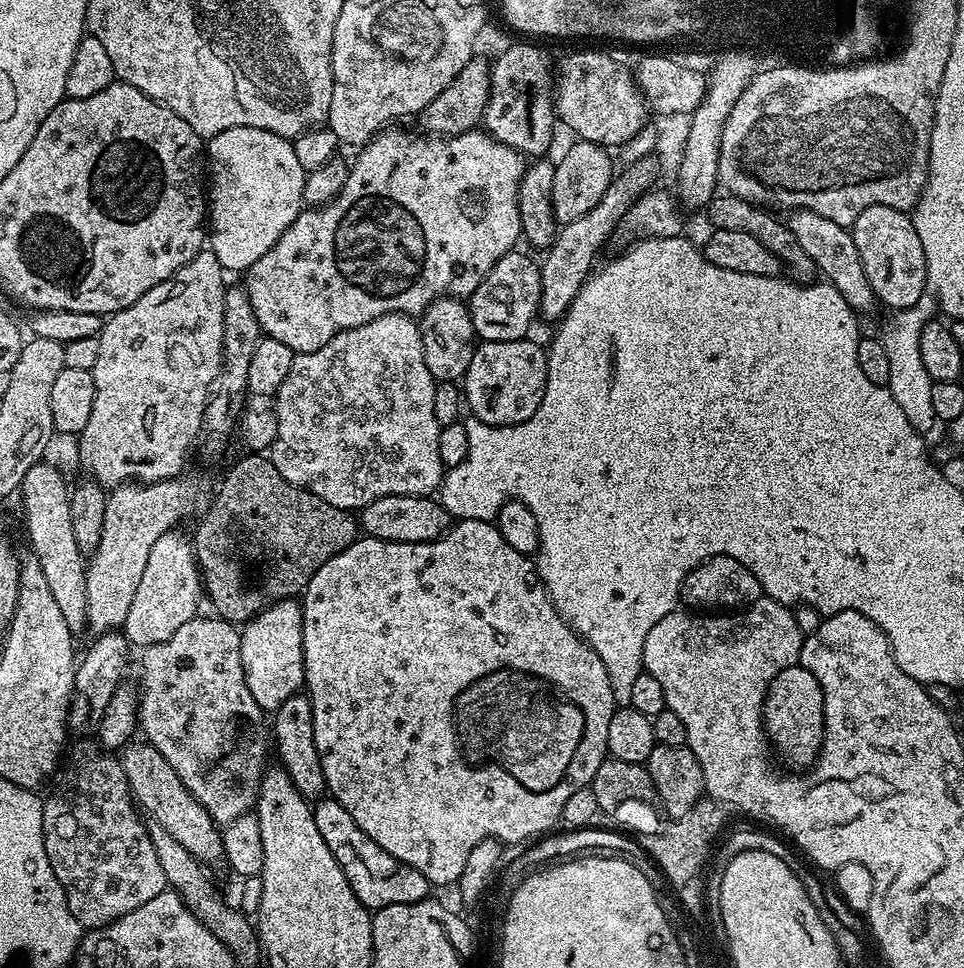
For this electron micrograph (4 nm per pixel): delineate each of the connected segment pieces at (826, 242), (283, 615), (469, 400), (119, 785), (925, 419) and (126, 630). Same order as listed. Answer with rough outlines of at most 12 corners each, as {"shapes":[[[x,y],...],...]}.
{"shapes":[[[805,208],[786,223],[853,312],[878,301],[845,225]],[[299,599],[239,629],[244,681],[261,713],[304,688]],[[532,338],[477,343],[463,403],[492,428],[521,424],[546,390]],[[119,759],[44,800],[46,858],[84,930],[166,891]],[[925,290],[880,334],[887,387],[917,432],[937,425],[921,328],[939,313]],[[176,530],[154,544],[122,625],[140,648],[199,613],[202,577]]]}

